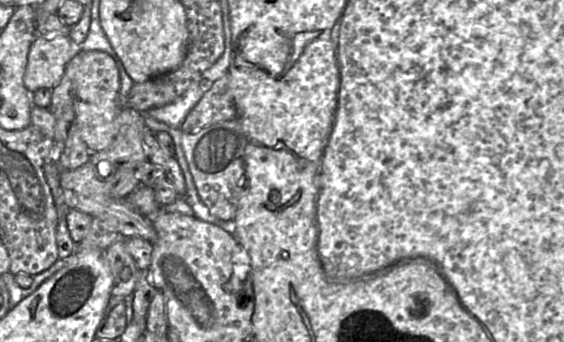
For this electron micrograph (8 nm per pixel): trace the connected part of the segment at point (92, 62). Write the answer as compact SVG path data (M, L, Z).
M76 47L76 53L66 66L65 73L59 84L52 89L50 111L55 119L60 118L66 105L72 105L76 115L76 123L81 138L90 152L99 152L108 148L118 134L120 76L118 67L113 58L99 50L82 50Z

